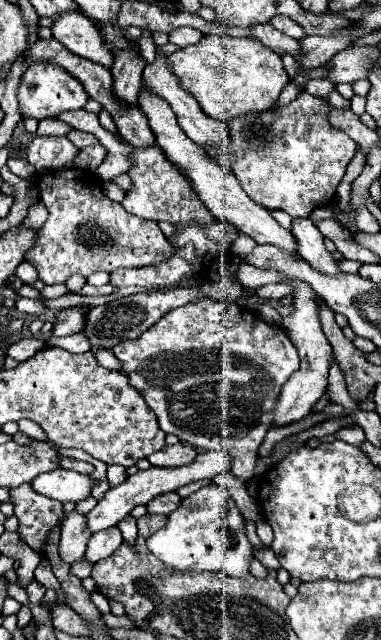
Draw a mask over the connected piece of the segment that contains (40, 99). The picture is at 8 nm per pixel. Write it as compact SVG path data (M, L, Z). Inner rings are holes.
M35 62L29 66L29 70L23 76L23 82L17 92L17 100L19 100L19 112L23 116L43 120L43 118L55 118L57 114L67 112L67 110L83 108L87 104L89 96L83 90L83 84L77 78L69 76L69 72L65 72L57 64Z

